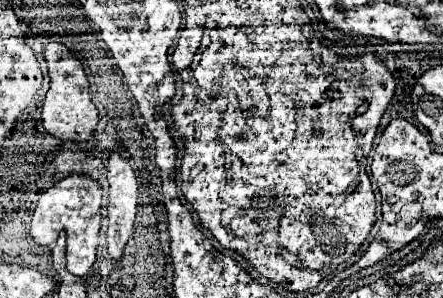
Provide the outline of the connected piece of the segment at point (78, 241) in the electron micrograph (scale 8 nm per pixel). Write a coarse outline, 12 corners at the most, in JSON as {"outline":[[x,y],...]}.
{"outline":[[73,173],[41,195],[31,237],[67,231],[67,271],[95,263],[103,189]]}

